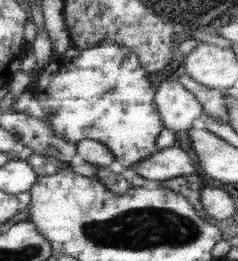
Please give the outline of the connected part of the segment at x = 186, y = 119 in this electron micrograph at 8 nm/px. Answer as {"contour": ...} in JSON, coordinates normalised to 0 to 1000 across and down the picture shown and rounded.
{"contour":[[[706,303],[672,318],[651,395],[697,490],[761,517],[803,498],[815,464],[861,433],[824,360],[756,318],[756,307]]]}

